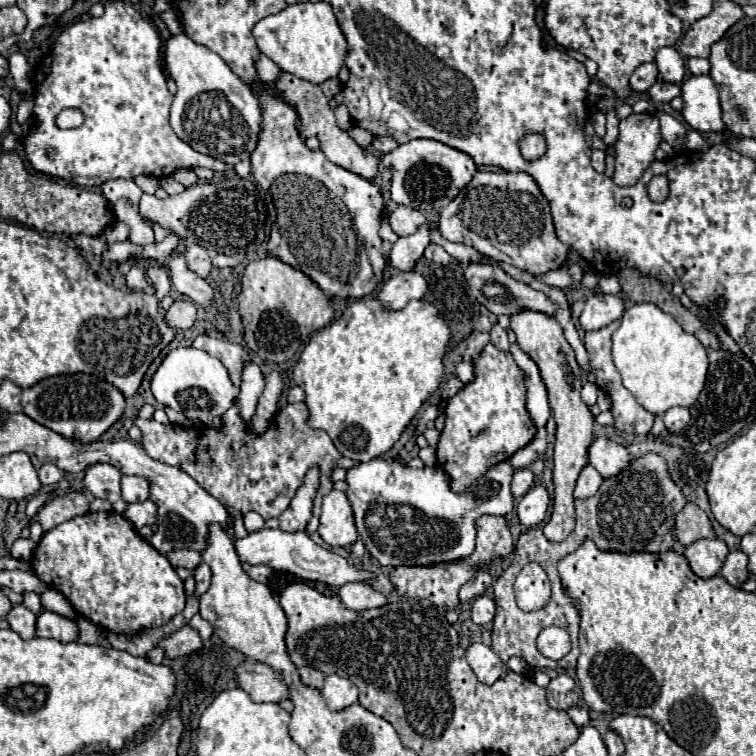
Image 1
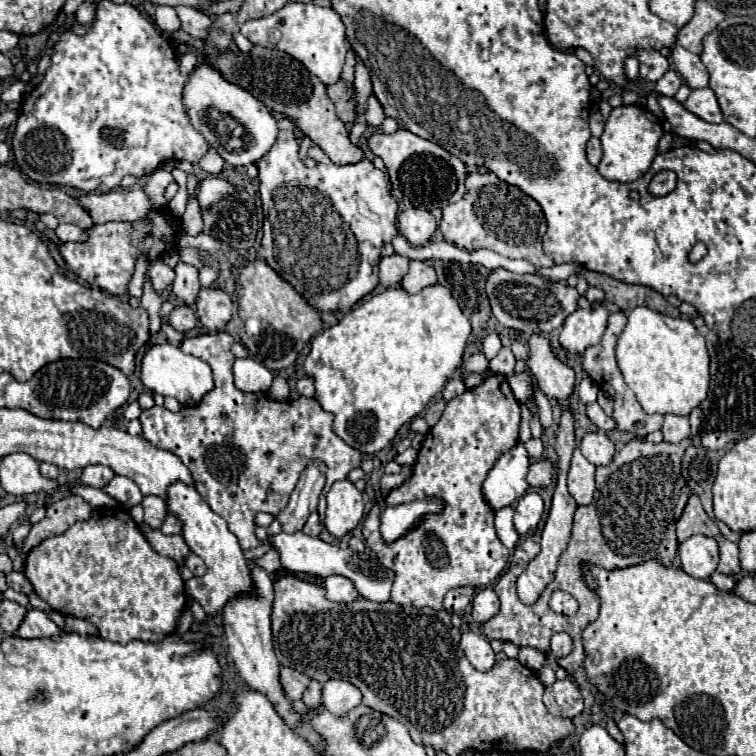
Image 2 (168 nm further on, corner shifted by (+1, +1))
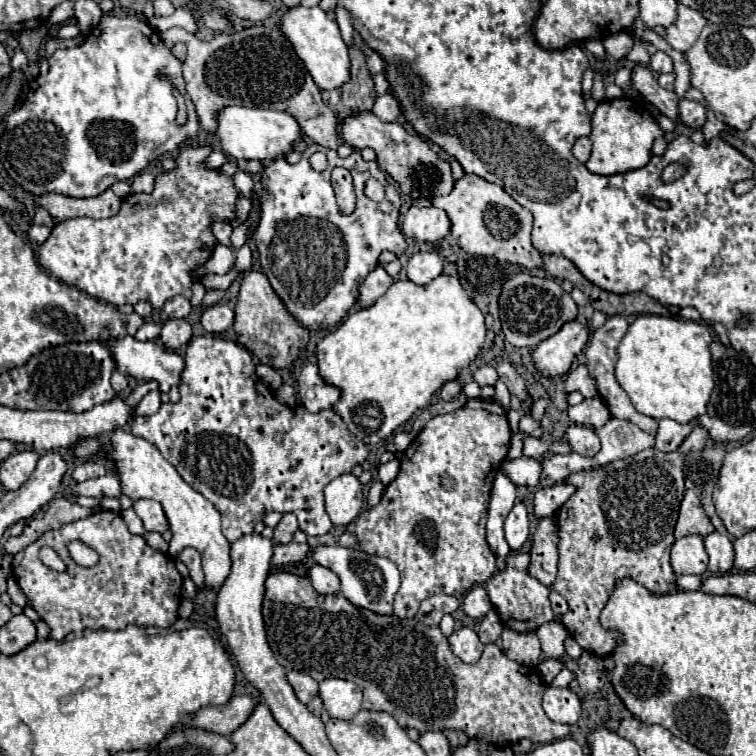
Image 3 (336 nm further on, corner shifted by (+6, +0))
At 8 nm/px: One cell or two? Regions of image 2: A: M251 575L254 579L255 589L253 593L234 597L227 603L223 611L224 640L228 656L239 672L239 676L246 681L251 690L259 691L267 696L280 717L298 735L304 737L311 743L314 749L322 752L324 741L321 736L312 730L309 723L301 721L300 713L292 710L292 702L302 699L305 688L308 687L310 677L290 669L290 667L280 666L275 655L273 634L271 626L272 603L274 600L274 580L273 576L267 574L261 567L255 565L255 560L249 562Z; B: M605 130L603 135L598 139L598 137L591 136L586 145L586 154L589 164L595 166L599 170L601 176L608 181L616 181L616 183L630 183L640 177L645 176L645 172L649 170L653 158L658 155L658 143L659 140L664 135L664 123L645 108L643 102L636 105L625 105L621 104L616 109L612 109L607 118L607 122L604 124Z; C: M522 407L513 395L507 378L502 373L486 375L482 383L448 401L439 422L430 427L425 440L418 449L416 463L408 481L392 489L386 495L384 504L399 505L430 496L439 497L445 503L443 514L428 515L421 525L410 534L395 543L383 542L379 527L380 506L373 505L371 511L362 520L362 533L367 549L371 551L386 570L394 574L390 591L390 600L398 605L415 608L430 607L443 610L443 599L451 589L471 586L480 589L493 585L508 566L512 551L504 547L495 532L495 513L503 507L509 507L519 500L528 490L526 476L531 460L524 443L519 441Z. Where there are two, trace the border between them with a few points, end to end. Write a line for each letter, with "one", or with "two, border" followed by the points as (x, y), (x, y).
A: two, border (280, 666), (278, 671), (280, 687), (291, 702)
B: two, border (600, 138), (602, 156), (596, 168)
C: two, border (520, 442), (517, 442), (496, 460), (482, 482), (482, 497), (495, 511)

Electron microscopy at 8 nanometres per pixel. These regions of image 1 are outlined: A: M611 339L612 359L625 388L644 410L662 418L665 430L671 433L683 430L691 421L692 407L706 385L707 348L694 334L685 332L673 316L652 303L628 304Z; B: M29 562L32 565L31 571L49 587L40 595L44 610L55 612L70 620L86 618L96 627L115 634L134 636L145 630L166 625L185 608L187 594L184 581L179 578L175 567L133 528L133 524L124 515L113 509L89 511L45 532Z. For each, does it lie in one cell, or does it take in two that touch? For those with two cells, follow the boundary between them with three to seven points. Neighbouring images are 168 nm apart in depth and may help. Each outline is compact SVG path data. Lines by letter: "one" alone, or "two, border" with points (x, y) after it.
A: two, border (691, 409), (686, 406), (674, 405), (660, 416)
B: two, border (49, 588), (57, 589), (78, 616)

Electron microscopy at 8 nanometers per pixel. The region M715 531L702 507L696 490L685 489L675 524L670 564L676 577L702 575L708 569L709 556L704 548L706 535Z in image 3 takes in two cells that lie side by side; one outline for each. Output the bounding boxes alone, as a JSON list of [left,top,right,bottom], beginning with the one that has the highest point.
[[674,489,715,539],[670,535,709,577]]

